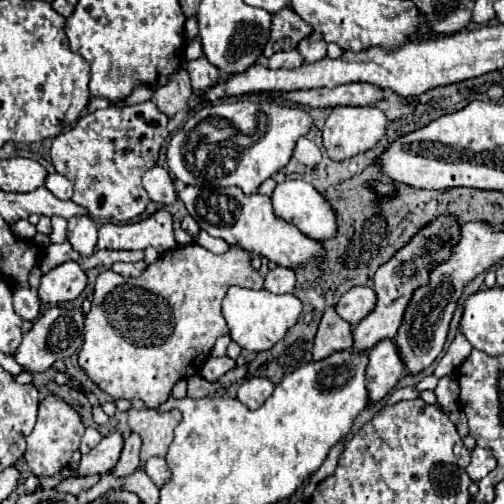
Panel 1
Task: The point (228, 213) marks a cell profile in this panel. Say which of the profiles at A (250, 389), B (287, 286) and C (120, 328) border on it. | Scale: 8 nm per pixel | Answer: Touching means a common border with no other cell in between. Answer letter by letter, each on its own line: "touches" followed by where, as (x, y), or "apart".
A: apart
B: touches (285, 266)
C: touches (241, 248)

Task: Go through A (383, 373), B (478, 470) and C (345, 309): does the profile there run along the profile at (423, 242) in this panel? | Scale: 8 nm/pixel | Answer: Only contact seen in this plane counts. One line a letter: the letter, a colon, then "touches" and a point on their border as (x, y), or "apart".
A: touches (381, 340)
B: apart
C: touches (373, 307)

